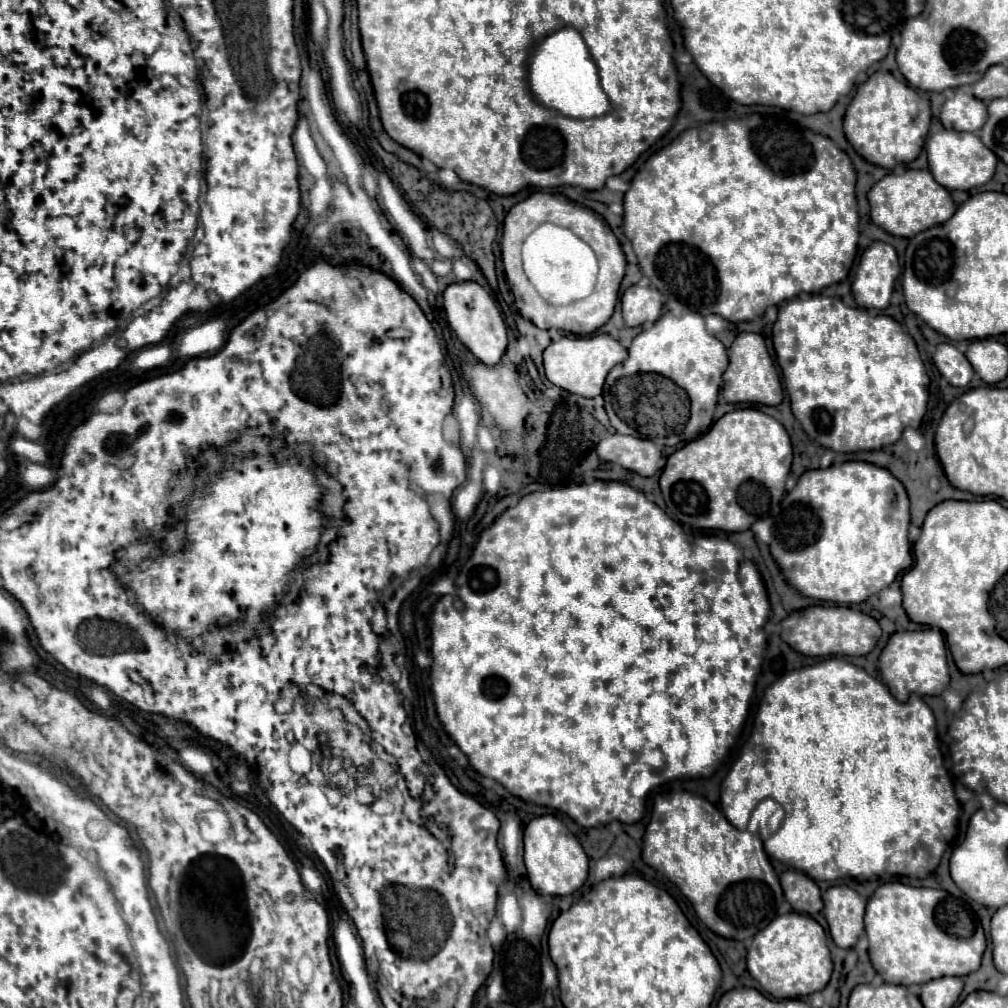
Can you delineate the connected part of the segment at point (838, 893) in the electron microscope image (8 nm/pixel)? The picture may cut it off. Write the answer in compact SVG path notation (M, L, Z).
M847 885L831 886L824 893L824 917L838 947L850 949L864 935L864 909L864 899Z

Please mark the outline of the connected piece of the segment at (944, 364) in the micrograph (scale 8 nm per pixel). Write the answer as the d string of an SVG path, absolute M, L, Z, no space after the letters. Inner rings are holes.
M942 343L936 347L934 365L938 371L956 387L966 387L974 375L974 369L964 353L960 353L954 345Z

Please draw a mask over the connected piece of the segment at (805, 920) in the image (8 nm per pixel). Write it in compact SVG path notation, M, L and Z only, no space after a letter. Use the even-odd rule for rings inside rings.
M786 913L776 917L768 927L754 935L746 955L750 975L766 993L776 999L804 997L822 991L832 975L832 957L826 945L826 933L812 917L802 913Z

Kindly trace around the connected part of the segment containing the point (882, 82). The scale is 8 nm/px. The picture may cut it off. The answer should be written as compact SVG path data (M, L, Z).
M874 73L864 81L844 115L844 133L850 145L870 163L892 169L914 161L926 141L930 127L930 101L894 79L890 73Z

